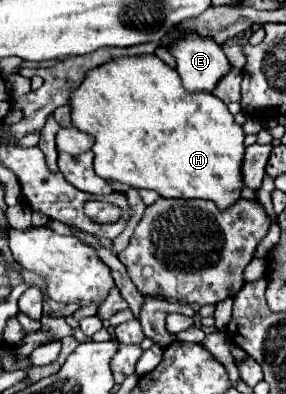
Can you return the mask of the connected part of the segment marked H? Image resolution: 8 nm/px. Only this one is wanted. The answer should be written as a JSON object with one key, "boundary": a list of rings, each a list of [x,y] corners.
{"boundary":[[[157,55],[115,57],[91,71],[79,89],[71,93],[71,121],[79,131],[95,139],[95,171],[107,181],[119,181],[129,187],[153,189],[171,199],[211,199],[219,209],[227,209],[241,197],[241,161],[245,153],[243,131],[233,121],[227,105],[211,95],[191,95],[179,79],[179,73]]]}

